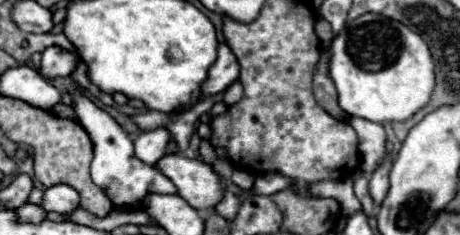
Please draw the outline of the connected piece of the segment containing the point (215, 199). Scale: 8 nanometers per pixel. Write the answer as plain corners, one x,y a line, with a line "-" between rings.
178,153
164,155
156,167
178,187
178,195
198,211
214,209
224,197
222,177
212,165

